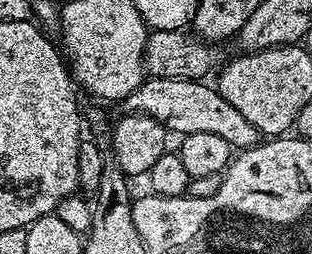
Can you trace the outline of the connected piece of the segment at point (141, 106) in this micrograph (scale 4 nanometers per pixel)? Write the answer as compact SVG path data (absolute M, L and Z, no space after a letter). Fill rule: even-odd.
M144 77L143 83L128 96L125 106L130 113L144 114L157 120L172 135L182 136L193 132L209 132L212 136L221 136L225 144L236 151L247 150L259 145L261 135L225 96L219 94L214 85L206 86L203 80L177 80L176 78Z

